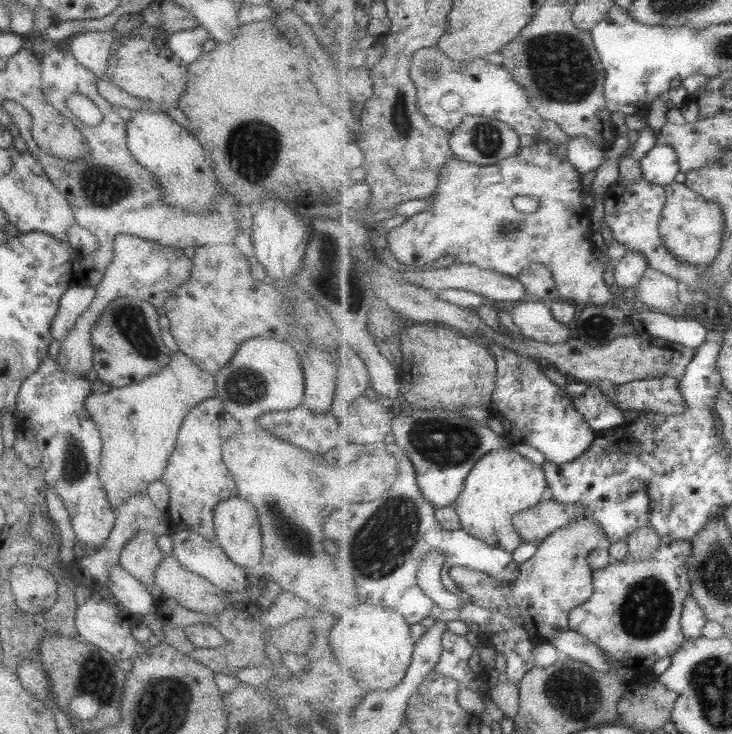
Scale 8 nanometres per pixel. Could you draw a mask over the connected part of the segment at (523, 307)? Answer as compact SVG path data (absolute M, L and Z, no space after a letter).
M530 299L519 302L511 317L525 337L537 342L559 344L571 339L569 326L555 319L546 301Z

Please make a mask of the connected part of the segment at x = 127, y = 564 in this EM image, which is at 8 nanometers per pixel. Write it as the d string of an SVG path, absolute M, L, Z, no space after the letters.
M139 531L125 541L120 550L118 564L141 585L155 587L154 573L165 557L155 542L156 536L149 531Z

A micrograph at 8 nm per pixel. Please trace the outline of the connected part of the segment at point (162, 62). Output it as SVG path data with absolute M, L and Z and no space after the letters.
M135 36L109 56L103 79L119 86L128 95L137 97L145 106L167 113L177 105L185 91L186 70L187 65L183 64L169 47L163 46L159 49L151 40Z

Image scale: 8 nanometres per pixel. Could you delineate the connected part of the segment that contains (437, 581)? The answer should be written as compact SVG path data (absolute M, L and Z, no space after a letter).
M437 553L429 555L425 562L421 563L421 568L418 571L418 586L440 608L447 612L460 610L463 608L460 598L451 593L442 582L442 569L445 564L446 558L444 556Z

